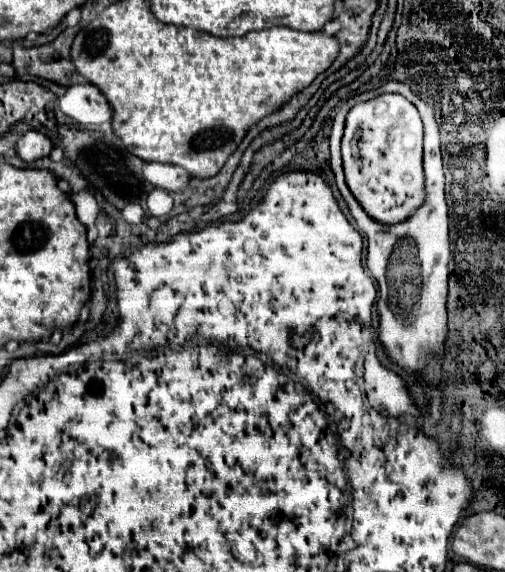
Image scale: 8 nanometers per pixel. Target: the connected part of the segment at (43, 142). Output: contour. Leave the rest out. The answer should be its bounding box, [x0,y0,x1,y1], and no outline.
[16,132,52,164]

